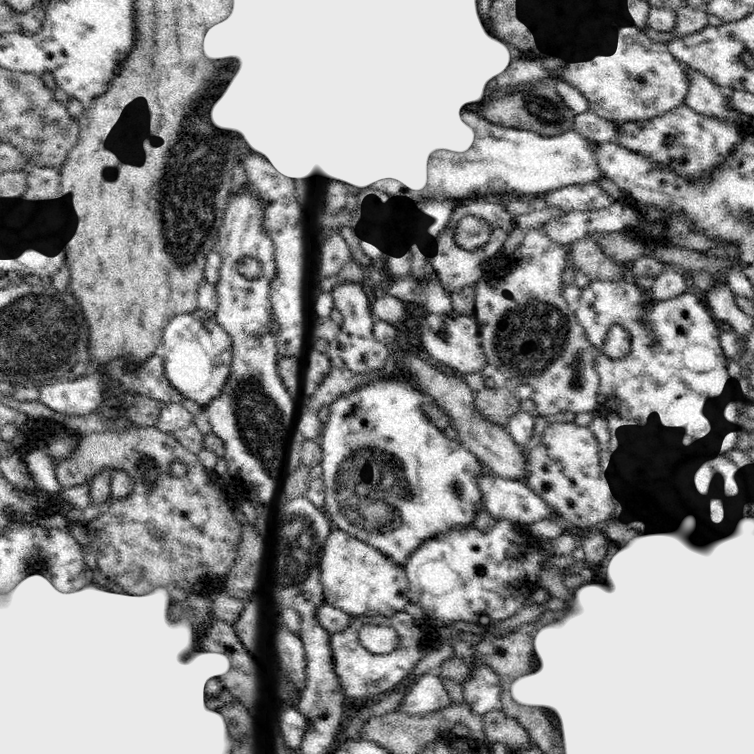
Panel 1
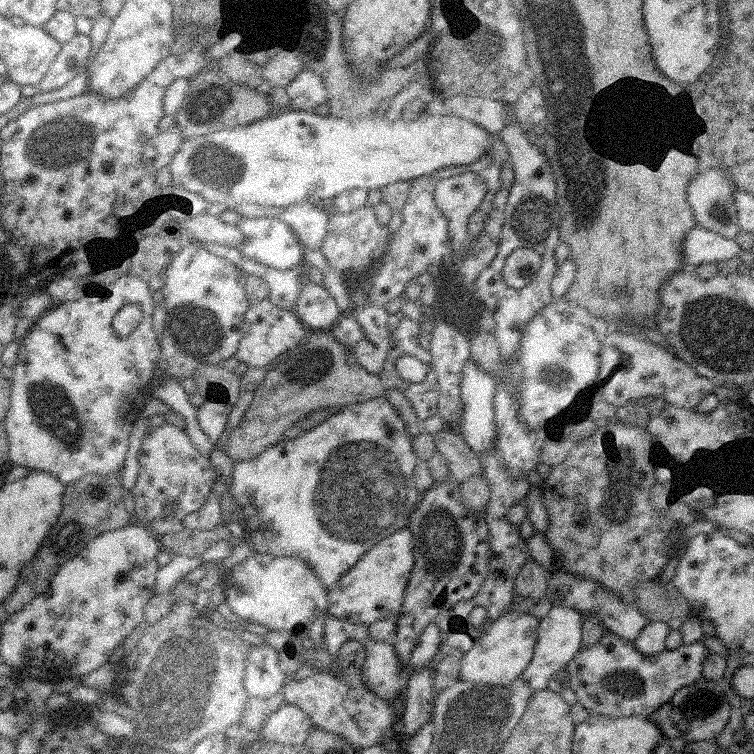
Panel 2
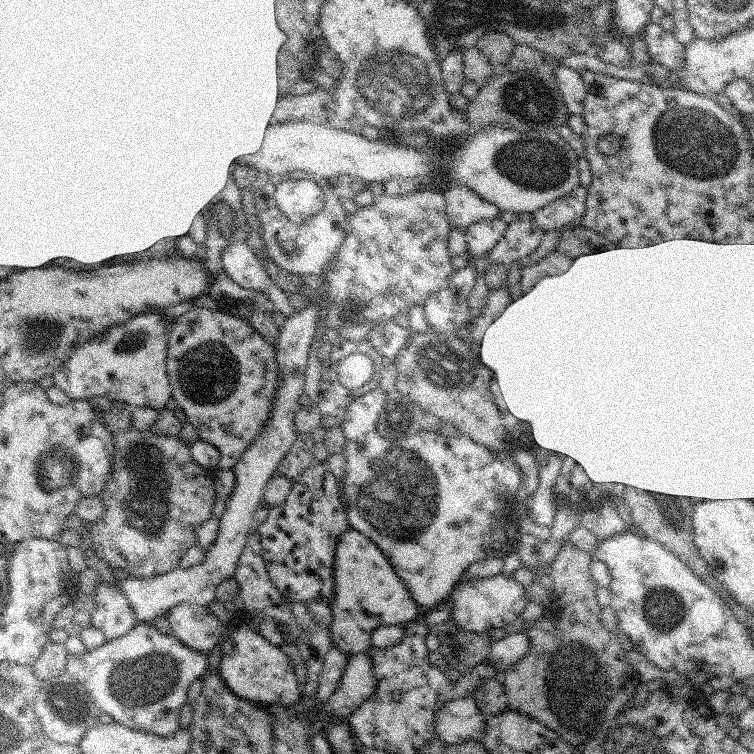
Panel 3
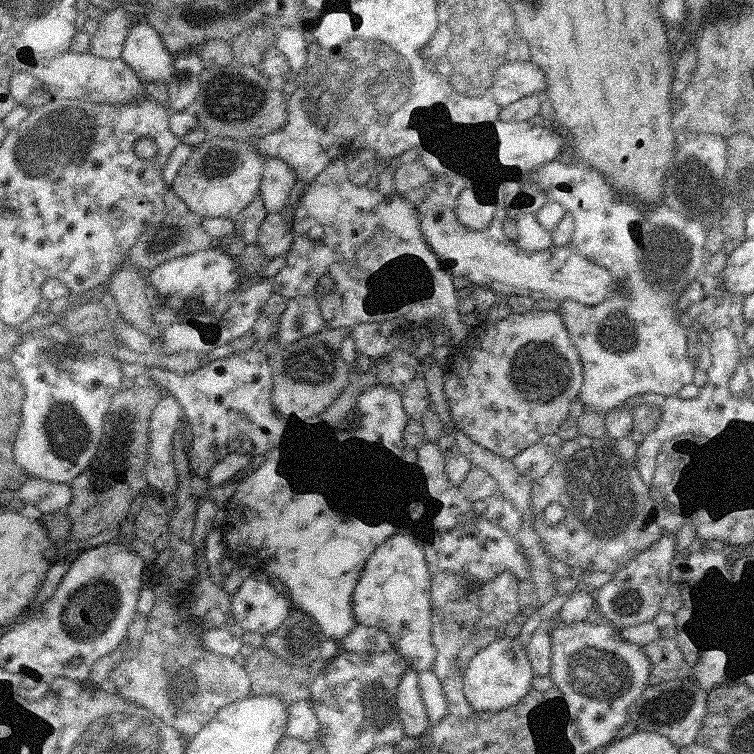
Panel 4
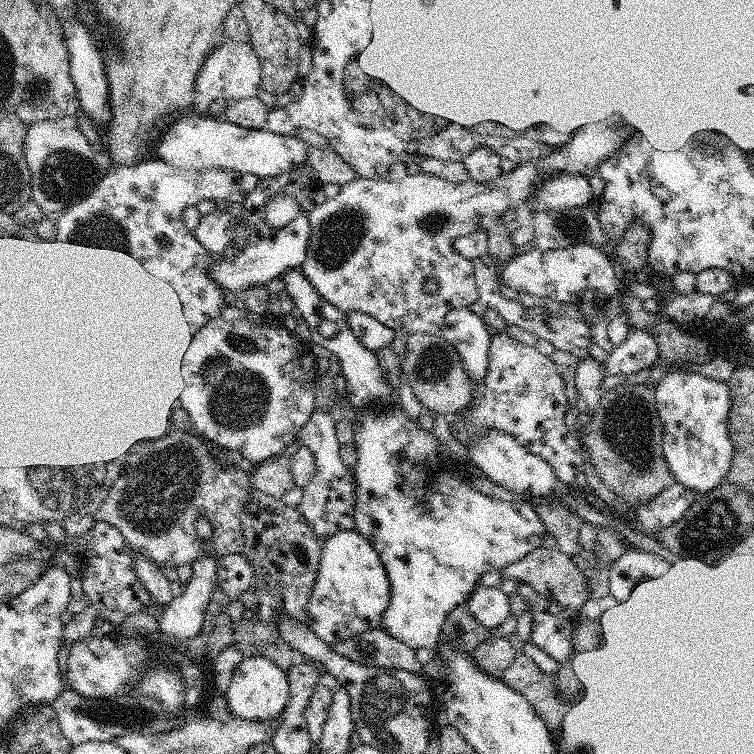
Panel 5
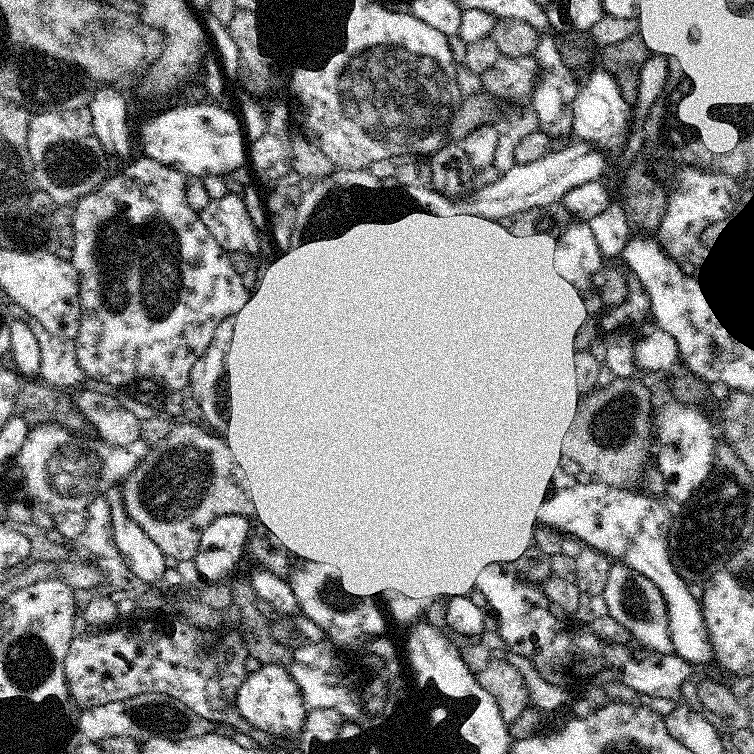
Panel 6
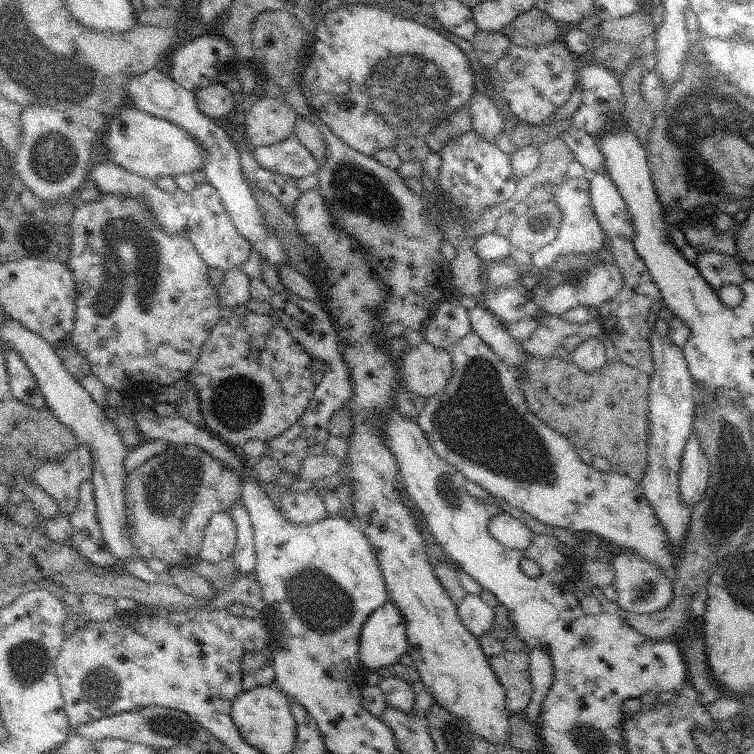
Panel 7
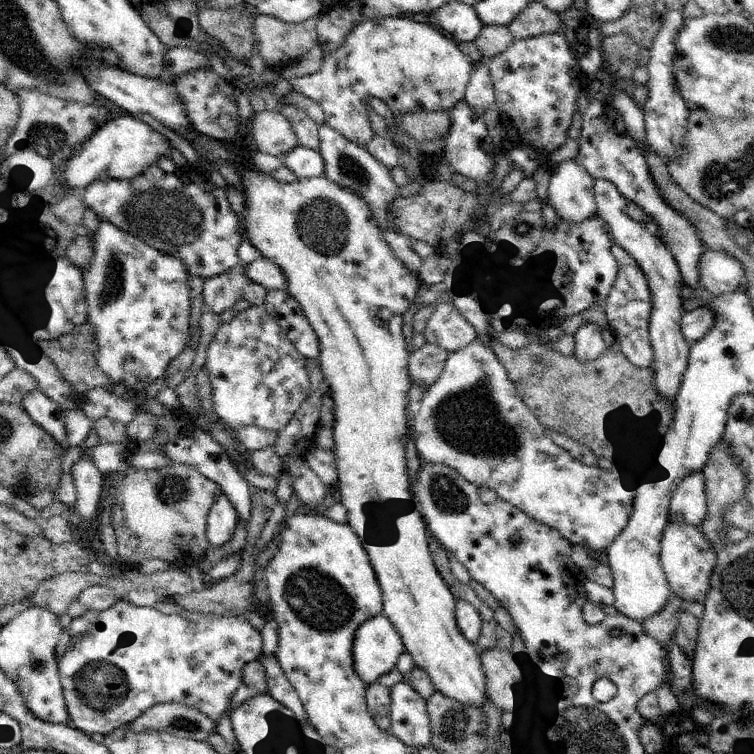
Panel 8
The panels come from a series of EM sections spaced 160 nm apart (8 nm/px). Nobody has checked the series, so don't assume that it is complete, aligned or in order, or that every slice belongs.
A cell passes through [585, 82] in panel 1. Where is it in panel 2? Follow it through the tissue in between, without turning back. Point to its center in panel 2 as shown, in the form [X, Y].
[142, 33]

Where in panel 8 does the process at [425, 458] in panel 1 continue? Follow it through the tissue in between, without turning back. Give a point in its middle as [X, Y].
[378, 648]

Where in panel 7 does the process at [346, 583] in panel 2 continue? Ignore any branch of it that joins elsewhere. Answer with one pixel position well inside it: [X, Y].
[321, 582]

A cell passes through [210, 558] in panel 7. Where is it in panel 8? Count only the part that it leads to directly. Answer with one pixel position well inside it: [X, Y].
[222, 522]

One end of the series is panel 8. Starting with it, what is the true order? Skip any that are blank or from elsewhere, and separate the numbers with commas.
8, 7, 6, 5, 4, 3, 2, 1

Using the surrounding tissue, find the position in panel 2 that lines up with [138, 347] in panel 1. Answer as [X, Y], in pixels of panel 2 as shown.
[629, 346]

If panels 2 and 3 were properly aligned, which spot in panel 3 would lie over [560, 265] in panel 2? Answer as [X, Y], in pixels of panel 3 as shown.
[193, 265]

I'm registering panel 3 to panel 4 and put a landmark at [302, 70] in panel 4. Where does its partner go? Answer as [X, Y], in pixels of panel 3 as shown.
[451, 70]

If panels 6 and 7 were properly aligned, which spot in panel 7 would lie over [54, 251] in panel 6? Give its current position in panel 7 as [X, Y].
[43, 255]

